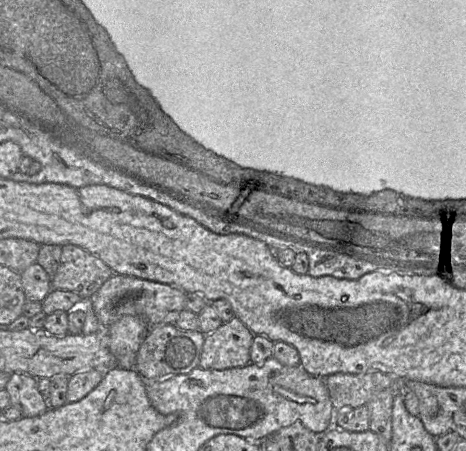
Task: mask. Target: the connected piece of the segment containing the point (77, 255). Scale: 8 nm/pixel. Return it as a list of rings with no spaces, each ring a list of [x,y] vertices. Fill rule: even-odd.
[[[72,245],[61,246],[60,263],[51,278],[52,289],[71,291],[90,299],[114,272],[97,256]]]

